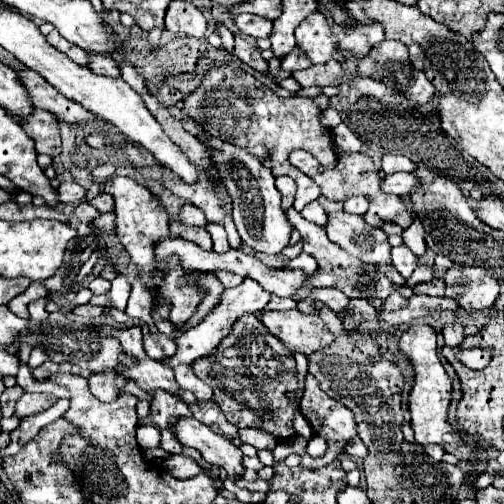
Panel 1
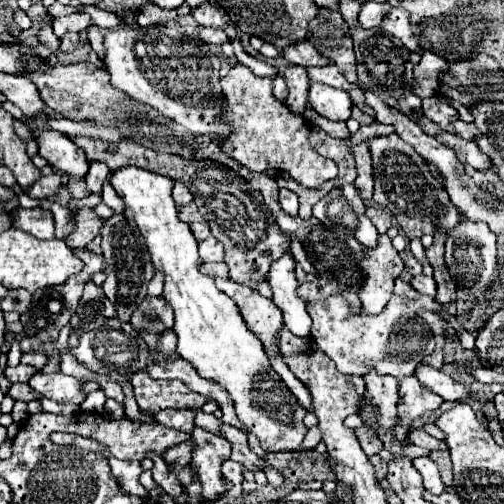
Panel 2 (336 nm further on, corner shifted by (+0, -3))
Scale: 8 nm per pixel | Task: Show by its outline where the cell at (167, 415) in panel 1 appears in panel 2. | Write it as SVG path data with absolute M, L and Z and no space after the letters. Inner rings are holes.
M200 427L192 431L192 439L196 441L192 463L196 469L196 479L202 485L200 495L204 501L218 501L228 491L220 467L226 459L230 459L232 447L224 437Z

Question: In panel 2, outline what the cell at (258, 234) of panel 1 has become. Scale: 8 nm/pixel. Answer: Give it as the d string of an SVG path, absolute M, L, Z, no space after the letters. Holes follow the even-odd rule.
M284 255L282 259L272 263L268 273L268 283L274 291L272 301L284 313L284 325L296 337L302 337L302 339L310 337L312 319L306 311L306 303L296 293L298 281L294 277L294 259L290 255Z

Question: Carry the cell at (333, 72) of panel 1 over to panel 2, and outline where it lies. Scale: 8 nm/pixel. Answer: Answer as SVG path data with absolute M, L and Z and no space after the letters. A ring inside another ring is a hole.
M322 83L310 85L310 105L312 109L330 121L348 121L352 113L350 97L342 89L332 89Z

